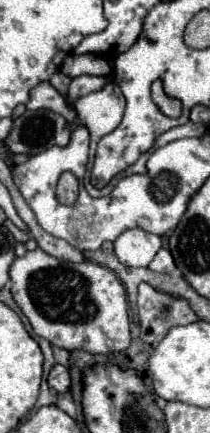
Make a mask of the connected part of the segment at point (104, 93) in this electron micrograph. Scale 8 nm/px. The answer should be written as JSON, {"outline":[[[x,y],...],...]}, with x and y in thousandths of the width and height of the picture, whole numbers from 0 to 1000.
{"outline":[[[533,187],[505,192],[476,210],[371,224],[352,233],[352,252],[381,270],[381,284],[419,293],[419,303],[438,307],[438,344],[429,344],[429,386],[438,386],[457,330],[476,326],[476,316],[533,307],[571,289],[600,252],[600,224],[581,219],[571,201]]]}

